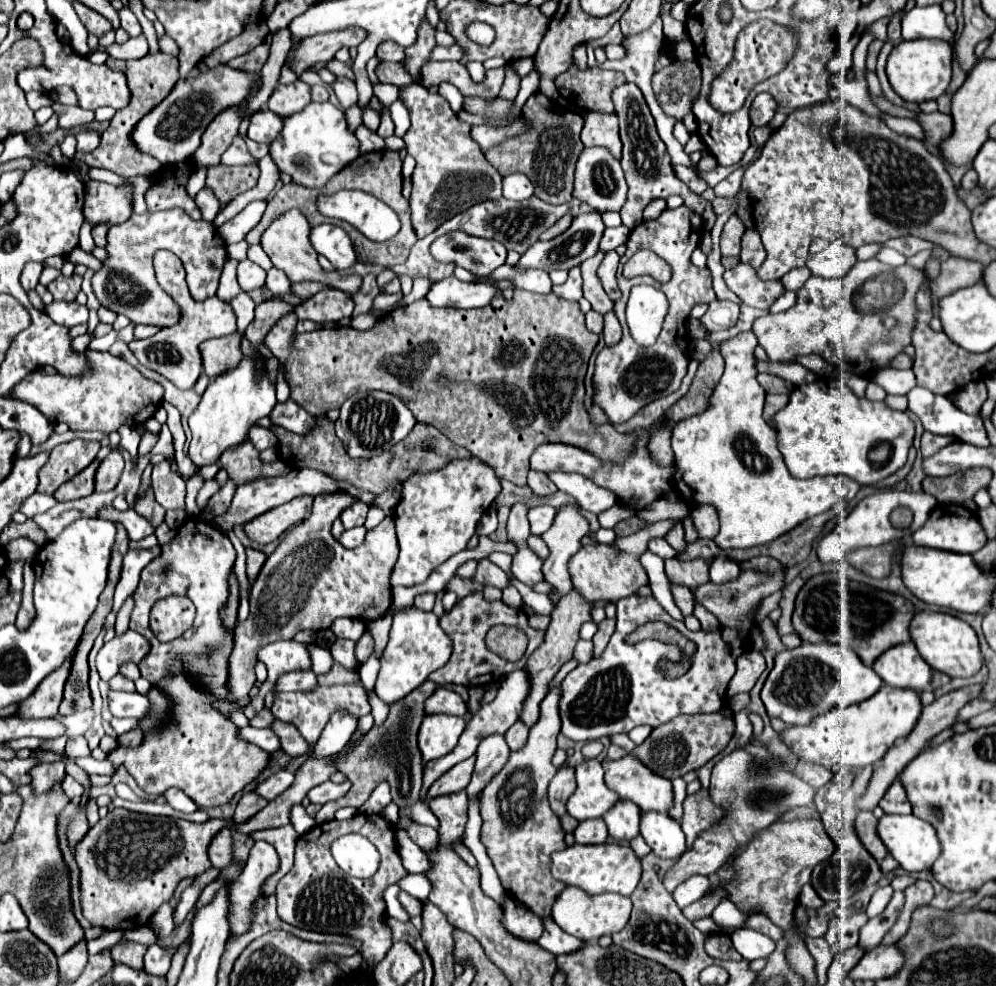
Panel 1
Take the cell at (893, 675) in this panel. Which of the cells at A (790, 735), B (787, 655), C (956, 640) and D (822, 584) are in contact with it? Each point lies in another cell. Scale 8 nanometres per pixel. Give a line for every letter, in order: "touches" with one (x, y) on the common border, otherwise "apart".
A: touches (901, 687)
B: touches (877, 674)
C: touches (921, 655)
D: touches (890, 648)

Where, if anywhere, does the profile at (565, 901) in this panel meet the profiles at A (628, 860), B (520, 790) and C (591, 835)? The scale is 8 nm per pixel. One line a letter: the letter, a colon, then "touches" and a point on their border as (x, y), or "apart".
A: touches (598, 892)
B: touches (556, 898)
C: apart

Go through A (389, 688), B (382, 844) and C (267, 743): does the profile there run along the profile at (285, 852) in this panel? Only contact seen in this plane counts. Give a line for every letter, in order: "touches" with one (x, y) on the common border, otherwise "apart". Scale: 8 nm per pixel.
A: apart
B: touches (292, 862)
C: apart

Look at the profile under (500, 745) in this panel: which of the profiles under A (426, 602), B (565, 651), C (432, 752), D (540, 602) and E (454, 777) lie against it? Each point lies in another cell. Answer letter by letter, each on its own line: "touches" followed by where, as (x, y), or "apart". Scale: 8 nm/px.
A: apart
B: apart
C: apart
D: apart
E: touches (472, 771)

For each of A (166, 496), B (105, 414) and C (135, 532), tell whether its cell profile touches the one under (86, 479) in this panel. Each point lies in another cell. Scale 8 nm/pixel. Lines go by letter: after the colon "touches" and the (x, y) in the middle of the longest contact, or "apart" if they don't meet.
A: apart
B: apart
C: apart

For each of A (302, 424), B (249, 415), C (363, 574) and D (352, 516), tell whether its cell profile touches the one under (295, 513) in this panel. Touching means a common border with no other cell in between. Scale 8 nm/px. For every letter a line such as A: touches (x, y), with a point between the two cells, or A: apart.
A: apart
B: apart
C: touches (305, 517)
D: apart

